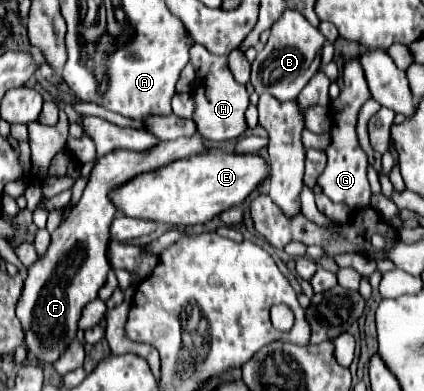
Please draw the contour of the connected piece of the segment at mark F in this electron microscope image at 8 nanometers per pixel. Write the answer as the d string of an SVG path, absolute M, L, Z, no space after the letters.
M193 134L193 138L159 142L159 146L143 152L113 150L97 162L79 204L71 210L69 218L53 232L51 246L47 248L45 256L27 270L23 294L17 302L17 318L21 320L25 330L29 356L37 358L41 364L53 364L75 338L83 306L97 298L99 288L107 280L107 272L111 270L111 266L105 252L109 242L109 226L117 214L115 206L107 198L107 192L141 172L157 170L165 164L207 150L209 148L205 146L205 138Z

